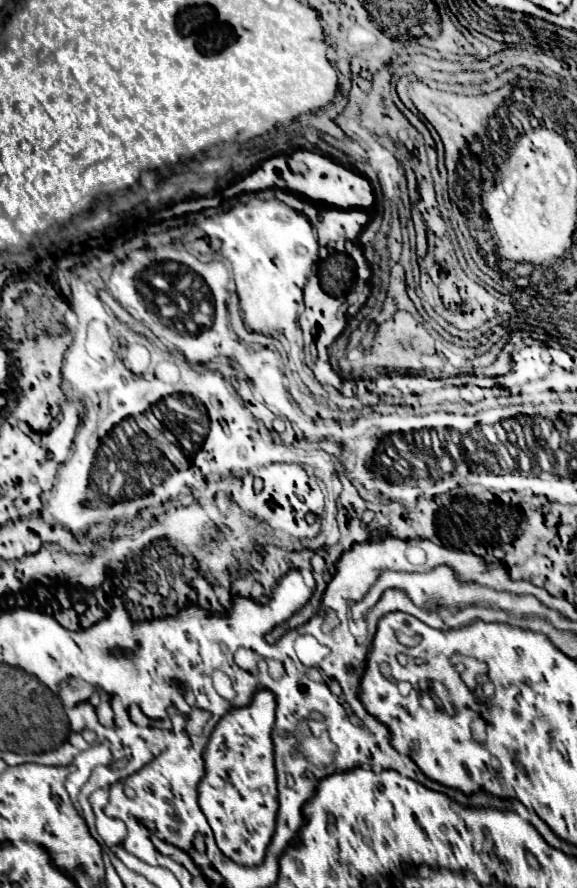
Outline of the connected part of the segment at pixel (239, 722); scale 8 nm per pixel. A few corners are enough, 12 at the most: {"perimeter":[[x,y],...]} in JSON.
{"perimeter":[[258,689],[208,741],[198,805],[220,851],[258,865],[274,833],[270,731]]}

